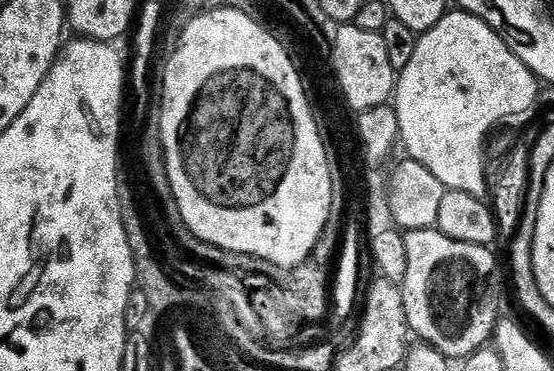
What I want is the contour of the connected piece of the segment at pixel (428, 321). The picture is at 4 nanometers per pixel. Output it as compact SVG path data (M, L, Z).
M438 229L409 230L404 234L406 240L406 280L402 283L404 291L404 307L406 308L406 320L408 329L413 335L416 334L421 343L432 346L436 342L485 342L493 337L494 318L488 315L488 306L496 302L496 258L489 247L478 244L462 244L462 240L450 240Z

